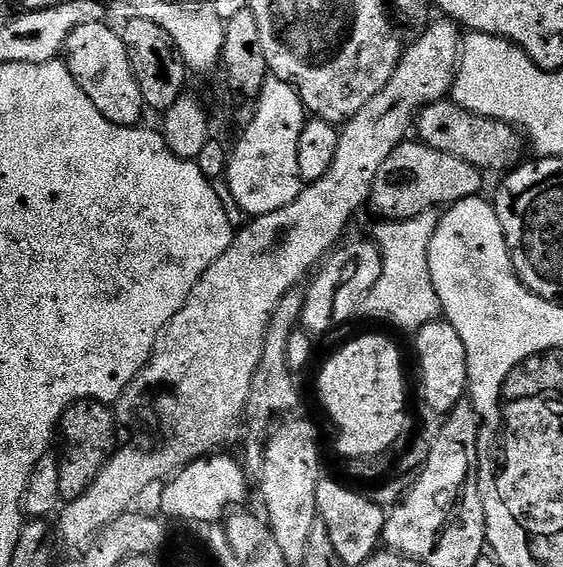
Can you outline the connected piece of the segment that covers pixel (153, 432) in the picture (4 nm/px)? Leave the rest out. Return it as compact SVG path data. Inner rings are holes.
M446 18L436 19L425 32L418 33L416 40L419 41L412 48L408 47L399 59L397 70L393 70L393 78L389 78L389 86L385 86L377 98L373 98L352 120L342 125L337 155L333 158L329 174L306 185L289 206L273 214L256 216L244 228L240 227L229 250L225 250L225 254L221 254L221 258L217 258L217 262L213 262L205 274L201 274L185 306L181 306L181 310L177 310L177 314L173 314L165 326L149 362L114 405L118 427L127 431L123 445L121 440L117 450L112 451L111 459L95 475L95 481L89 490L85 490L85 494L81 494L81 498L62 505L57 516L57 536L62 543L64 540L67 544L78 546L90 544L100 530L109 526L109 522L128 512L134 505L131 503L150 484L158 485L174 477L176 472L193 461L218 453L222 449L219 447L229 443L231 435L238 428L240 431L245 420L249 386L253 386L253 374L257 370L257 362L261 362L265 334L281 298L285 298L287 292L298 289L299 283L303 279L306 281L316 265L340 243L338 240L346 234L359 207L362 204L364 207L370 201L377 170L385 166L385 158L393 154L395 147L408 139L407 131L410 128L412 131L419 111L428 104L448 99L452 91L463 47L460 25Z

